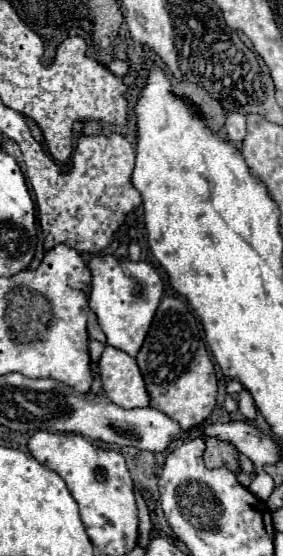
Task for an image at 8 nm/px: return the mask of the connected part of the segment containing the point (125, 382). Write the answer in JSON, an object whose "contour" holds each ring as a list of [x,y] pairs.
{"contour":[[[106,346],[98,360],[104,394],[120,408],[144,408],[150,404],[138,364],[126,352]]]}

